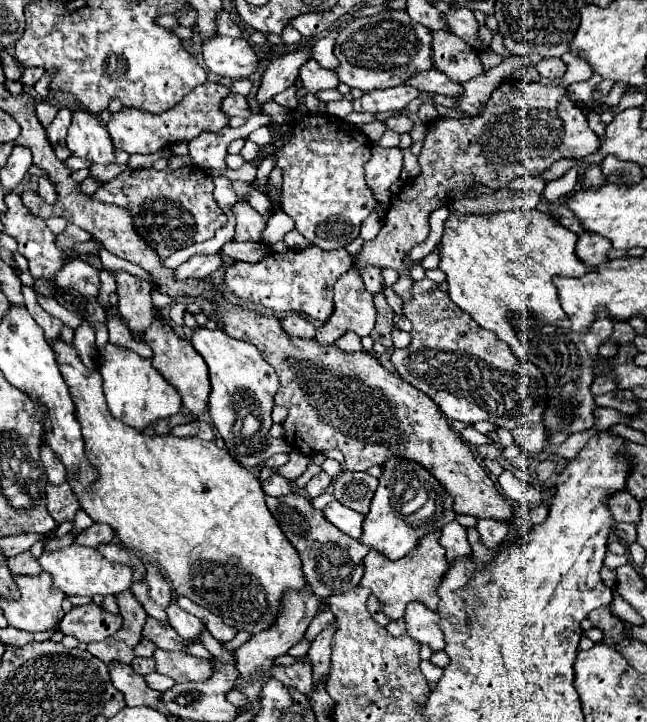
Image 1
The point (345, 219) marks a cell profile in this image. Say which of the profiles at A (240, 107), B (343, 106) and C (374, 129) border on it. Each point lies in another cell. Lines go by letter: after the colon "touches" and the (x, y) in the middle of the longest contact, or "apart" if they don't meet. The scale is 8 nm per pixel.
A: apart
B: touches (335, 116)
C: touches (365, 136)

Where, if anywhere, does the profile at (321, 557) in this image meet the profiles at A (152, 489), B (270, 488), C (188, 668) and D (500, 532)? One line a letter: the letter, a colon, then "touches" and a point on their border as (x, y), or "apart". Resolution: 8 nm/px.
A: touches (286, 537)
B: touches (278, 496)
C: apart
D: apart

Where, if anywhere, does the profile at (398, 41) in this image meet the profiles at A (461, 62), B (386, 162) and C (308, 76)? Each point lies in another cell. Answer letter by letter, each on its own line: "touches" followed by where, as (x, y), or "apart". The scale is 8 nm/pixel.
A: touches (430, 50)
B: apart
C: touches (337, 76)

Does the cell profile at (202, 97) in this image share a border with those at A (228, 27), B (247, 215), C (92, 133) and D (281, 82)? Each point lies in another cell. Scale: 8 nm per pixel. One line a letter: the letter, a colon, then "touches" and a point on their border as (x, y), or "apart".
A: apart
B: apart
C: touches (109, 136)
D: apart

